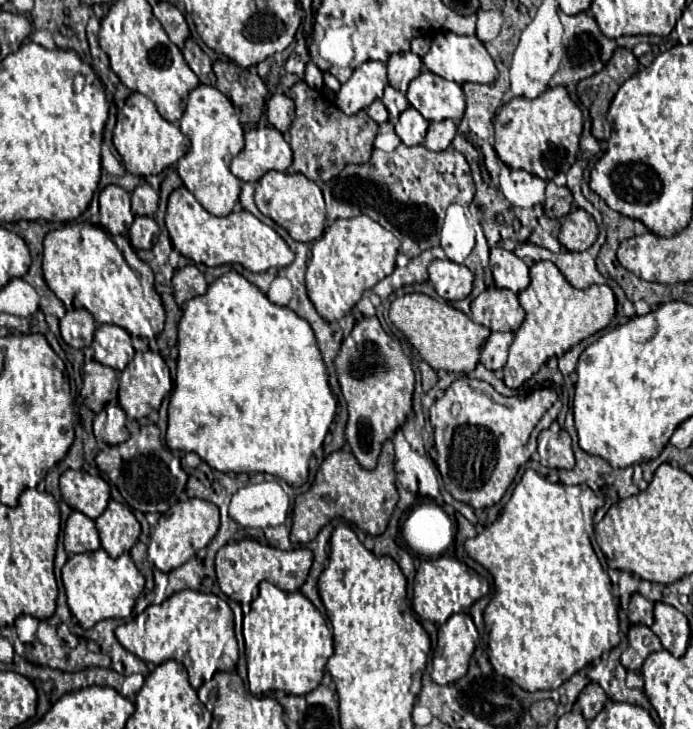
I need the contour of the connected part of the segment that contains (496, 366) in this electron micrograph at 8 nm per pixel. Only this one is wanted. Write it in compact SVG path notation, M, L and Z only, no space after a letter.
M492 332L490 338L486 340L486 344L482 346L482 354L480 354L480 362L488 368L488 370L502 370L508 358L508 348L512 344L514 334L512 332Z

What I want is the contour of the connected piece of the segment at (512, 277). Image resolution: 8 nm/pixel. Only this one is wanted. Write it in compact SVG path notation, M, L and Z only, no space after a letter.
M504 248L490 250L490 270L498 288L508 288L518 294L530 284L528 266L514 252L508 252Z

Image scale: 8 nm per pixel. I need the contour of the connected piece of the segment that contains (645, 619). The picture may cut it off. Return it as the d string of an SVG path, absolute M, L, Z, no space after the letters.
M638 592L630 598L630 606L628 606L628 618L632 624L644 624L644 626L652 626L654 622L654 614L652 614L654 604L648 602L644 596L640 596Z

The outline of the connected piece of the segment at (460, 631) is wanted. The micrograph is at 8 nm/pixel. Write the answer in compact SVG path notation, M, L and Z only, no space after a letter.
M466 613L450 616L438 628L438 644L433 651L432 680L440 686L460 680L468 672L468 662L475 650L473 639L479 639L477 628Z

